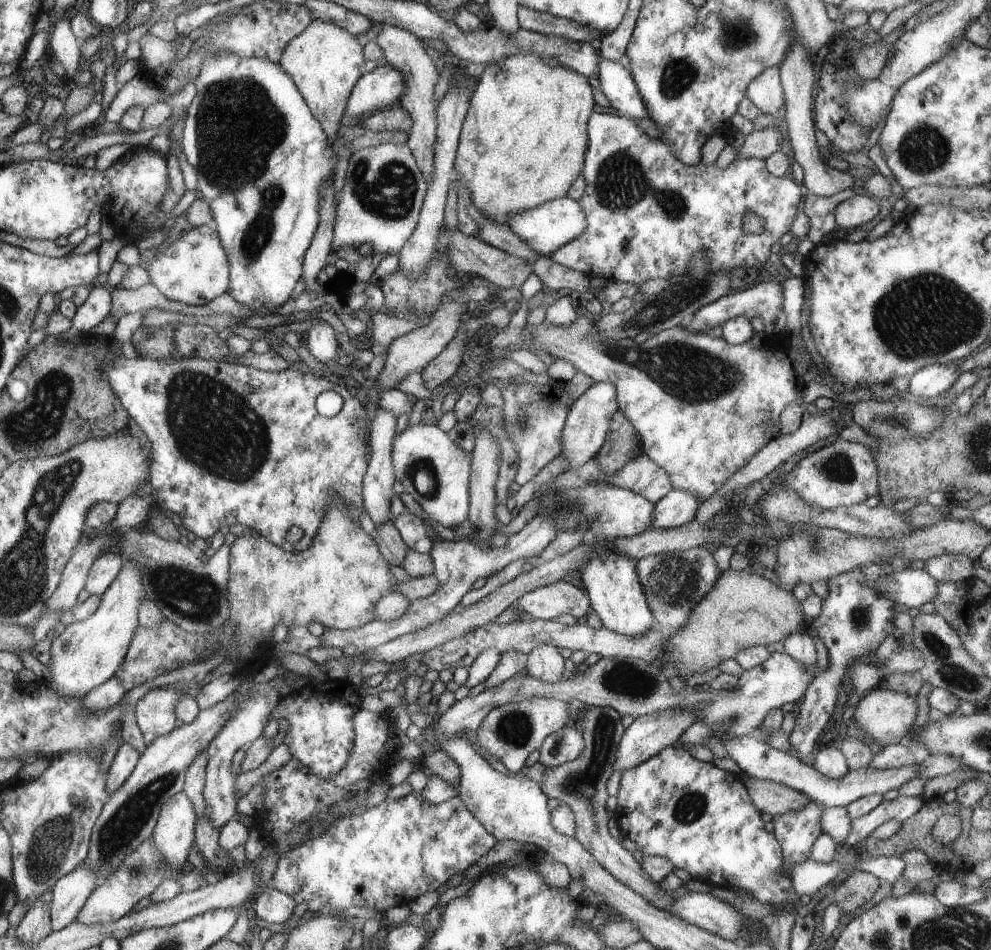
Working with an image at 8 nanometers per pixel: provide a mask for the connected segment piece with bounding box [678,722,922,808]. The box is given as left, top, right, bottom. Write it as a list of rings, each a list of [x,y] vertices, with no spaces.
[[[696,722],[684,732],[678,741],[678,745],[690,748],[692,746],[704,746],[712,737],[717,737],[724,748],[728,751],[729,756],[740,767],[742,773],[759,780],[773,781],[784,784],[788,788],[802,792],[812,801],[822,804],[824,807],[842,807],[847,808],[852,802],[872,794],[884,794],[888,791],[896,791],[901,788],[908,780],[912,778],[920,778],[918,772],[922,770],[920,763],[914,762],[910,766],[902,766],[898,769],[870,770],[861,769],[858,771],[849,771],[846,776],[840,779],[830,779],[817,772],[809,763],[800,762],[796,757],[789,753],[781,752],[768,746],[766,742],[756,740],[755,736],[742,736],[739,738],[730,738],[724,740],[720,734],[712,732],[712,728],[708,728],[708,724],[704,722]]]

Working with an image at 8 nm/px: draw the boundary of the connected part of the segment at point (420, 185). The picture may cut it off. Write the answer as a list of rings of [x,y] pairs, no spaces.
[[[391,143],[362,148],[358,153],[350,156],[346,173],[340,200],[336,206],[334,234],[331,243],[333,254],[338,248],[353,244],[371,244],[373,252],[381,254],[382,257],[397,254],[418,225],[420,210],[427,192],[424,174],[420,172],[420,168],[412,156],[412,150],[407,144],[398,146],[398,144]]]

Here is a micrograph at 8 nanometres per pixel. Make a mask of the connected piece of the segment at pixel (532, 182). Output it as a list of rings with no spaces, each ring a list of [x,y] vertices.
[[[518,52],[518,54],[512,54],[512,56],[508,56],[500,62],[486,64],[485,70],[478,79],[478,84],[471,95],[470,107],[462,126],[457,156],[454,162],[456,177],[464,182],[466,188],[470,188],[472,205],[476,206],[484,216],[494,218],[500,224],[506,224],[510,216],[518,215],[520,212],[537,208],[540,204],[566,196],[566,192],[569,192],[569,189],[573,187],[574,180],[581,176],[585,167],[585,155],[589,147],[588,123],[590,116],[592,116],[592,110],[594,110],[592,88],[581,73],[570,68],[563,68],[561,65],[550,67],[548,62],[545,63],[543,59],[543,57],[536,56],[534,52]]]

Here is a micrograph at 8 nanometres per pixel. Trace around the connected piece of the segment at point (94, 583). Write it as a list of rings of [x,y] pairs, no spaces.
[[[115,550],[104,552],[94,560],[90,568],[88,583],[85,590],[90,595],[102,596],[113,586],[113,582],[121,574],[125,566],[125,558]]]

